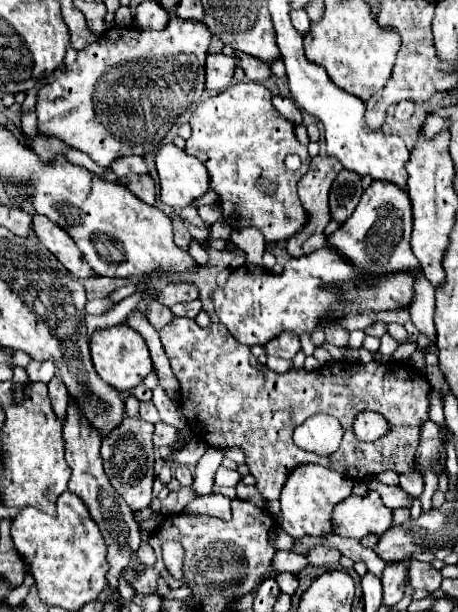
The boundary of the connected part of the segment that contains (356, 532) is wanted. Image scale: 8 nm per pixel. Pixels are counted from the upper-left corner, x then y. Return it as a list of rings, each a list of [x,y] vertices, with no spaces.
[[[366,493],[364,497],[350,495],[340,501],[332,513],[332,525],[342,537],[360,539],[366,533],[382,535],[392,523],[392,509],[388,509],[378,493]]]

